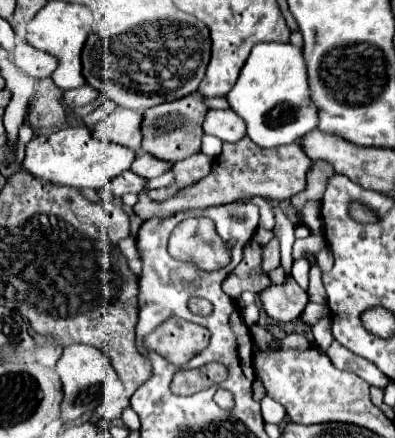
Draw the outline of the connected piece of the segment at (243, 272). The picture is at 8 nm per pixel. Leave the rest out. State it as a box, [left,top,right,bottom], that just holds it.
[222,240,270,298]

